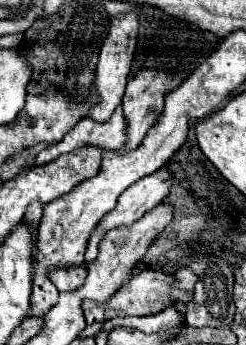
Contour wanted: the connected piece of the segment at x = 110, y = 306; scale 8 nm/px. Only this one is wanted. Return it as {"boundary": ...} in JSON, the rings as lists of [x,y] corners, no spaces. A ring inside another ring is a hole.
{"boundary":[[[145,269],[139,271],[135,275],[131,275],[131,279],[117,289],[105,303],[97,303],[91,299],[83,301],[83,313],[85,313],[85,321],[87,323],[95,323],[95,321],[107,321],[113,317],[127,317],[127,315],[151,315],[151,313],[159,313],[163,311],[167,305],[175,305],[177,301],[191,301],[191,293],[175,289],[173,287],[175,279],[171,275],[165,275],[161,271],[153,271],[153,269]]]}

